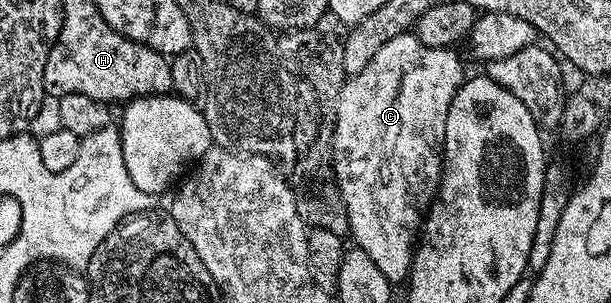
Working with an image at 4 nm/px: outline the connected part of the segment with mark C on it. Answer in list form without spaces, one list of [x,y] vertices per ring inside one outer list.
[[[406,34],[399,38],[391,38],[379,54],[357,76],[346,79],[343,90],[337,99],[337,121],[333,127],[333,169],[337,175],[337,185],[341,191],[342,202],[346,206],[347,222],[349,223],[348,235],[353,238],[352,243],[356,247],[367,252],[368,257],[382,270],[383,275],[393,286],[404,285],[409,278],[409,271],[413,265],[415,245],[419,239],[419,233],[423,228],[423,221],[429,211],[429,205],[433,203],[437,189],[441,186],[441,165],[443,163],[443,149],[445,147],[445,127],[447,126],[447,110],[451,110],[451,98],[461,88],[463,75],[461,76],[461,60],[456,56],[453,48],[432,48],[423,46],[416,34]]]

